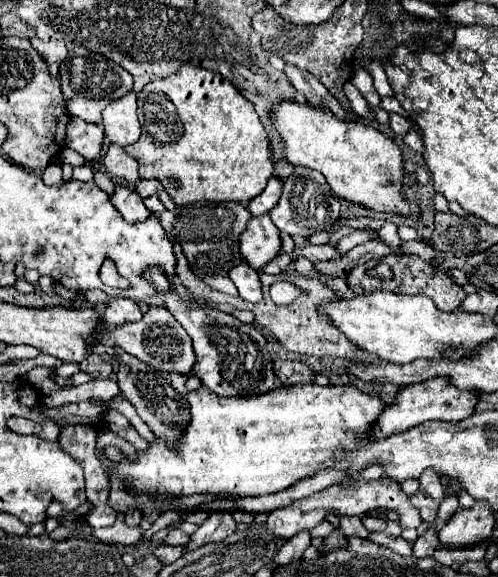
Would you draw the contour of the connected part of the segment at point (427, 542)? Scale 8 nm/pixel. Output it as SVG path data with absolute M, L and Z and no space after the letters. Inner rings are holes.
M428 529L422 537L418 537L418 541L412 547L414 557L422 559L422 557L432 557L432 553L438 549L438 531L436 529Z

